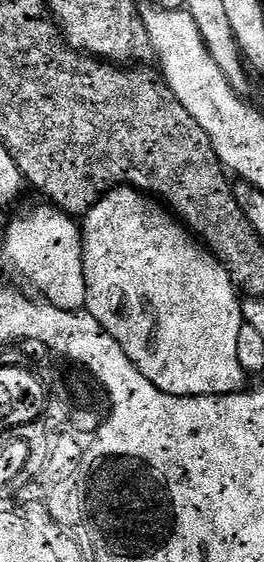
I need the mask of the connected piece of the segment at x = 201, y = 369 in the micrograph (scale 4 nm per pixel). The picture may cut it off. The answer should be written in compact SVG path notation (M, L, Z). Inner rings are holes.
M114 188L104 196L92 210L81 217L82 230L82 257L84 258L84 282L86 283L86 306L100 326L128 354L128 358L164 394L173 396L227 396L233 392L243 391L247 387L248 373L240 366L240 332L244 323L242 316L242 300L237 288L234 287L228 270L215 258L214 253L195 236L169 207L163 206L157 199L151 198L147 193L138 191L137 188Z

